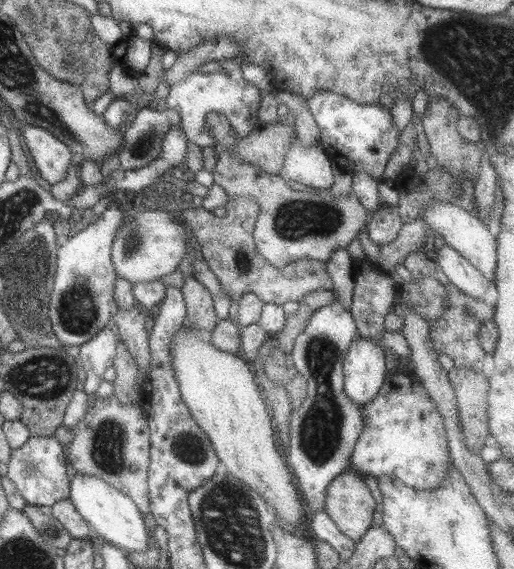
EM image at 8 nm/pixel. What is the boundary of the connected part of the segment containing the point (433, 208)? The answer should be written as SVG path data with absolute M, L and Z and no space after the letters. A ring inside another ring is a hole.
M431 202L422 209L422 218L430 230L442 236L443 241L461 257L468 259L487 279L493 282L496 268L496 237L474 213L449 202Z

